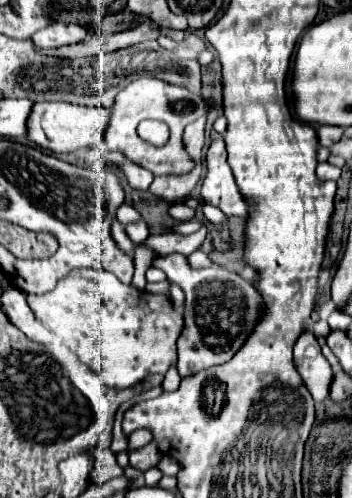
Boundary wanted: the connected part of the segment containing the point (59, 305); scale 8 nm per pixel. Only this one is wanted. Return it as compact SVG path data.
M74 269L74 271L70 271L70 275L66 275L66 277L56 285L56 289L52 289L52 291L48 291L48 293L44 293L44 295L28 295L28 305L30 305L30 309L34 311L34 315L42 321L42 327L44 327L46 341L40 343L40 345L48 345L50 355L58 355L58 353L66 355L69 348L84 364L88 365L90 369L94 369L94 371L102 377L104 385L110 387L110 389L120 391L120 389L134 387L136 383L144 381L148 375L166 373L166 371L176 363L176 341L178 341L178 337L180 337L180 333L182 333L182 329L184 329L182 311L176 311L176 309L174 309L170 297L166 297L166 295L152 295L152 293L140 291L140 289L136 289L136 287L132 287L132 285L124 285L124 283L120 283L112 273L108 273L108 271L104 271L104 269Z

